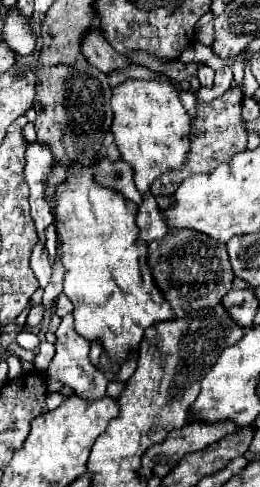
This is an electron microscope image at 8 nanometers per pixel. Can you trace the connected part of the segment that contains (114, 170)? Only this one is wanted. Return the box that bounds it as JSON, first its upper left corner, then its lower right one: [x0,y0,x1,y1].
[93,154,143,202]

